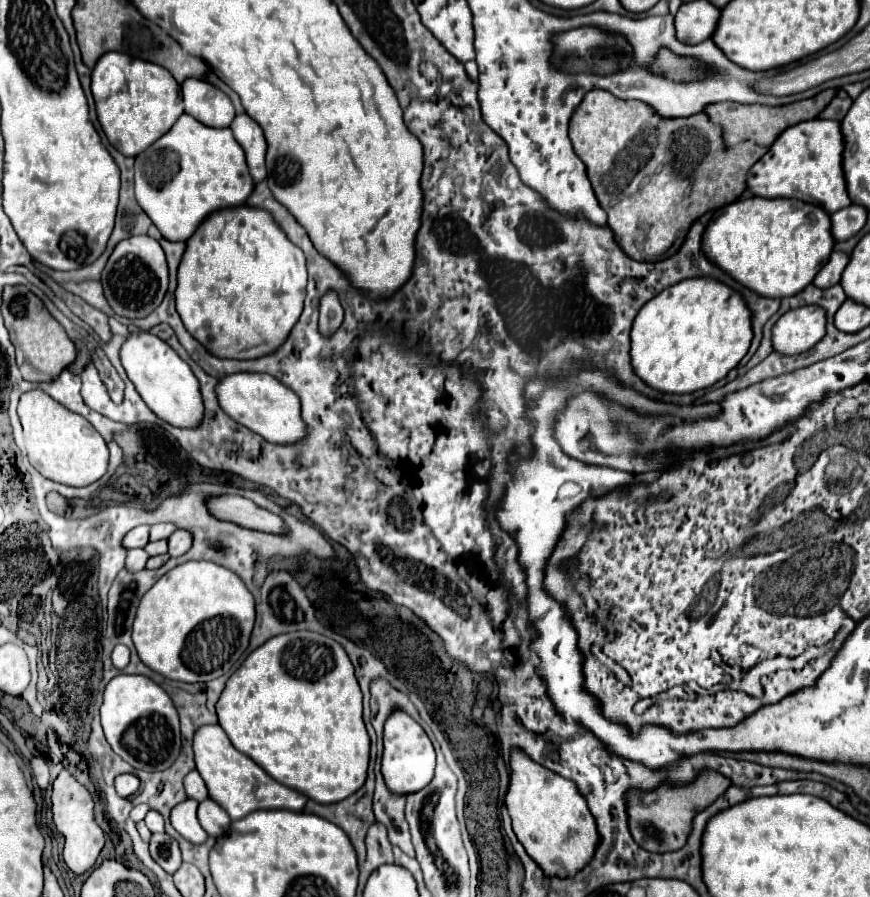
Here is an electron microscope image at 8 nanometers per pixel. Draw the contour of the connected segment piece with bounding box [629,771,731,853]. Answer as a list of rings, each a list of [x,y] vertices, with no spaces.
[[[703,771],[691,785],[679,789],[667,785],[651,793],[629,795],[629,829],[633,839],[651,853],[667,853],[681,849],[689,839],[693,817],[705,807],[709,807],[717,797],[721,797],[729,785],[729,779],[721,777],[717,771]]]

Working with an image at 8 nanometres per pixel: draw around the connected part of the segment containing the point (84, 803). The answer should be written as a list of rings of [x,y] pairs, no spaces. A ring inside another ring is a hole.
[[[61,771],[59,777],[53,781],[53,821],[57,825],[57,829],[63,833],[65,837],[65,849],[63,849],[63,859],[67,863],[67,867],[75,873],[85,873],[89,871],[95,863],[97,857],[105,845],[105,833],[103,829],[95,823],[93,817],[93,797],[91,793],[69,773],[69,771]]]

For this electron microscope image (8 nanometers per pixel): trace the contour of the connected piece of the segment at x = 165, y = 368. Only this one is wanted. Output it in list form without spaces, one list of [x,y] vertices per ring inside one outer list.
[[[133,333],[121,347],[121,363],[141,399],[159,419],[181,429],[195,429],[201,425],[205,407],[199,381],[191,367],[165,341],[149,333]]]

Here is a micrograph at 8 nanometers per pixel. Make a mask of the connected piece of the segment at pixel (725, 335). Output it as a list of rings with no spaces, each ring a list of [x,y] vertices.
[[[691,277],[641,307],[631,329],[631,363],[653,389],[693,393],[717,383],[737,367],[747,355],[751,339],[751,311],[741,293],[715,279]]]

